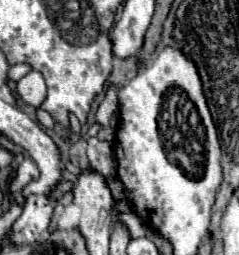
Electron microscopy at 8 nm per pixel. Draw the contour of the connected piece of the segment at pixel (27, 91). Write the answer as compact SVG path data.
M32 70L28 76L24 76L18 86L16 86L20 98L30 104L30 106L40 106L46 98L46 84L44 84L44 76L36 70Z

